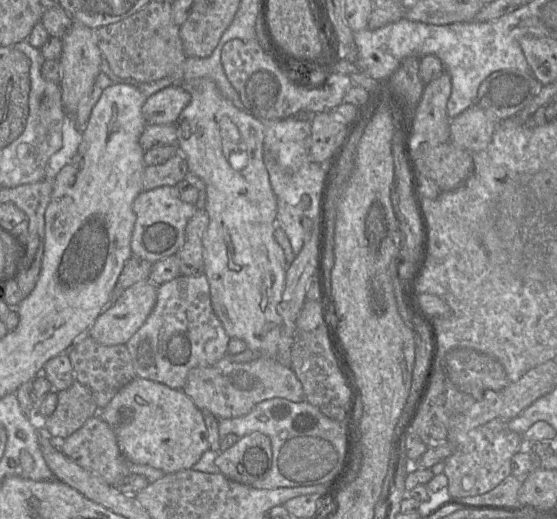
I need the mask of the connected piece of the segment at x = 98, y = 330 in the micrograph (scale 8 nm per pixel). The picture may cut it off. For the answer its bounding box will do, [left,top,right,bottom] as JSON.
[87,280,157,346]

